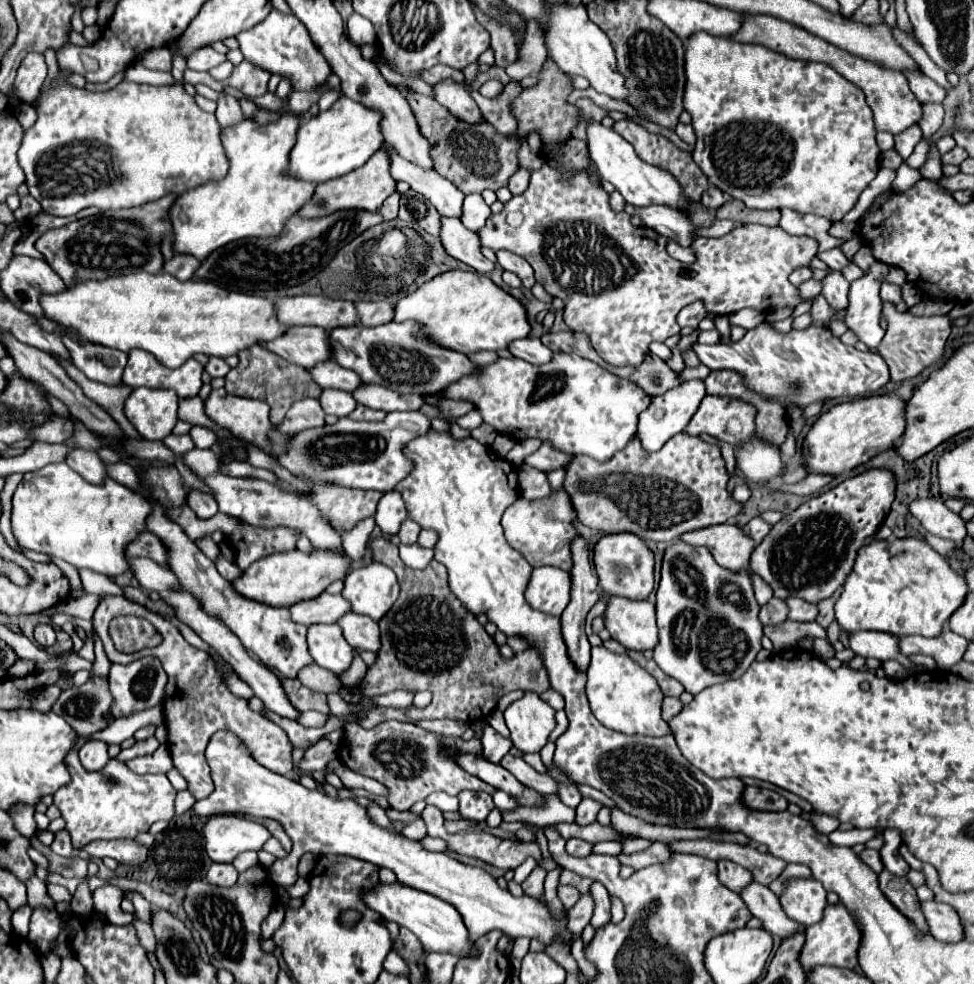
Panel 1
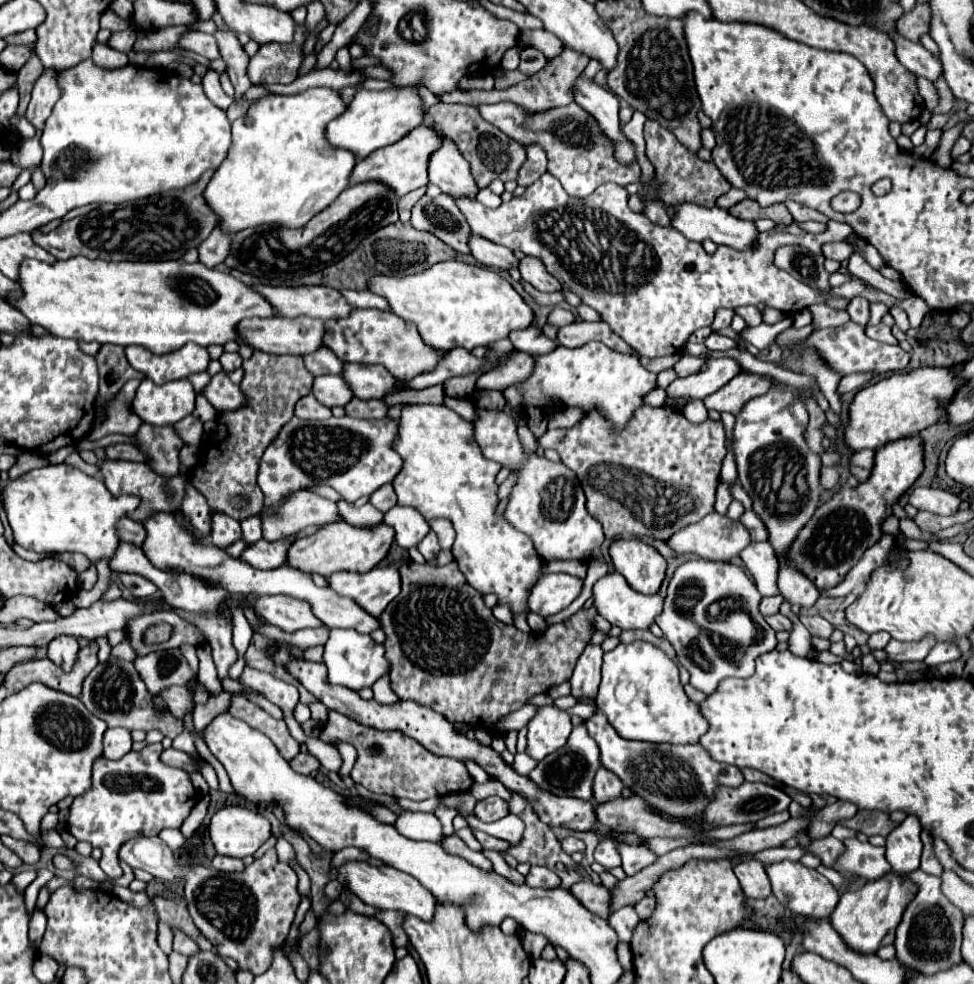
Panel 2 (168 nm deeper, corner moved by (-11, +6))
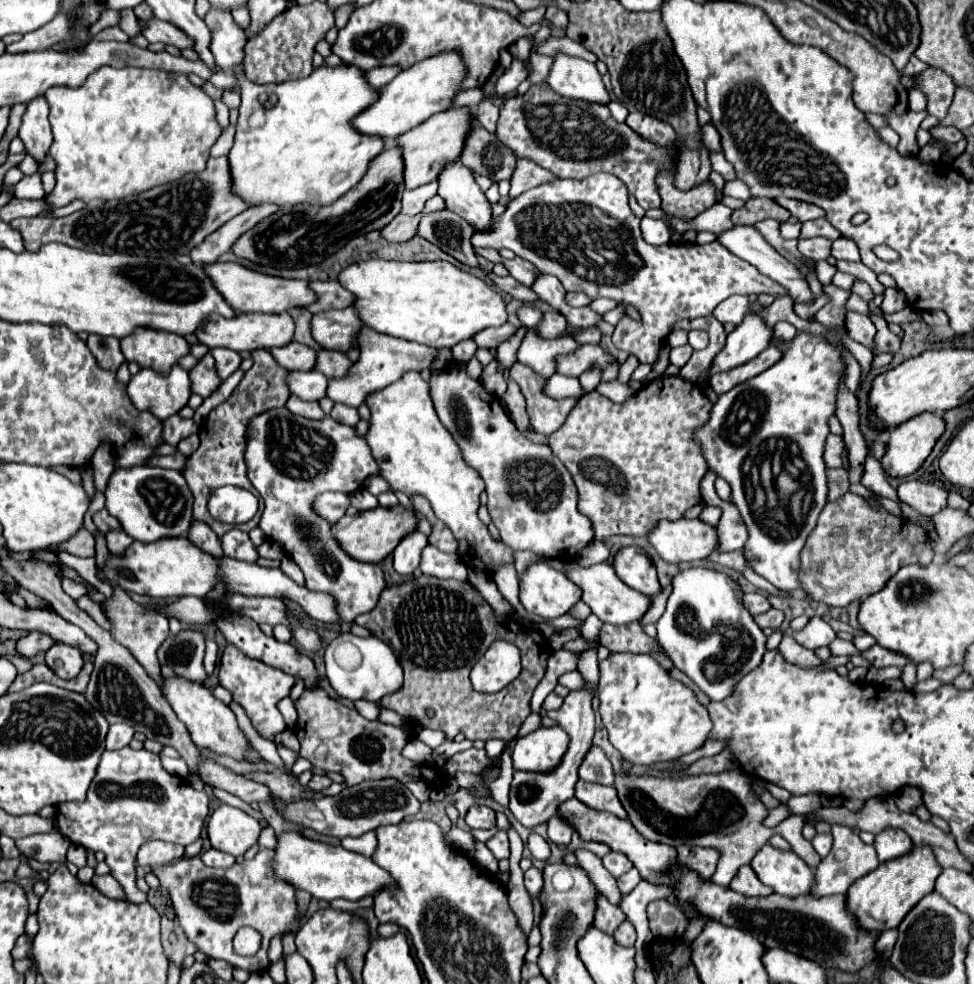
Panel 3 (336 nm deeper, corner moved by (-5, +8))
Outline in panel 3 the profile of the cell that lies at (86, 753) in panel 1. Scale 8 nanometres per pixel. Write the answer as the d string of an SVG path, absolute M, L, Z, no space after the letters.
M116 723L116 725L110 725L110 731L108 731L108 737L106 737L106 749L114 751L114 749L122 749L126 747L134 737L134 729L128 727L126 723Z

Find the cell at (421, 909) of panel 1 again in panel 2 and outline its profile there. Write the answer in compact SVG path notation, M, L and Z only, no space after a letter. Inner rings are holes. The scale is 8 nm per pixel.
M350 861L338 869L338 881L348 887L354 895L358 895L364 903L376 907L376 909L392 909L392 911L402 911L406 915L414 915L422 921L432 921L436 913L436 897L414 877L394 869L394 867L372 867L368 863L358 863ZM378 903L394 903L394 905L378 905Z

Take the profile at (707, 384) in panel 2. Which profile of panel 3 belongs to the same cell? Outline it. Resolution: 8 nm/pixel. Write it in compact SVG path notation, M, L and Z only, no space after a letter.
M746 315L740 325L728 335L726 347L714 357L712 361L712 375L716 371L728 371L732 367L738 367L750 359L754 359L758 353L762 353L768 343L772 341L774 329L766 325L766 321L760 315Z

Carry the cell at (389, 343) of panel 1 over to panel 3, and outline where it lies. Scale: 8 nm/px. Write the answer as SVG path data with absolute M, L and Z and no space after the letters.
M352 307L344 311L324 311L316 313L310 321L312 337L330 351L346 353L354 345L354 337L360 331L362 323L356 319Z

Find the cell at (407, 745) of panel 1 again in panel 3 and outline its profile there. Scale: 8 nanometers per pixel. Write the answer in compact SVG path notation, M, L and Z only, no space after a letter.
M322 687L304 689L294 705L298 711L296 737L302 743L300 755L318 769L334 773L338 771L340 775L344 775L346 785L358 785L362 781L386 777L400 779L400 783L422 779L434 787L442 783L442 777L434 767L418 765L400 755L402 747L406 745L406 731L384 725L380 721L364 719L356 709L348 707L338 699L332 699Z

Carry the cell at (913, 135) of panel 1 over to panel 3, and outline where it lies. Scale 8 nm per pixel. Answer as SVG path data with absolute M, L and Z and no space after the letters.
M928 67L928 71L922 71L916 77L916 85L922 89L922 93L926 93L928 115L944 119L956 91L954 79L938 67Z

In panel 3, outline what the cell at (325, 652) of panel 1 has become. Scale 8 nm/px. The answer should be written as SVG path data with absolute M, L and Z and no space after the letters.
M340 633L324 653L326 661L326 677L332 685L332 689L338 693L338 697L348 701L370 701L380 703L384 695L392 695L402 689L404 673L398 657L394 655L392 647L384 643L382 639L370 635L370 637L356 637L352 633Z

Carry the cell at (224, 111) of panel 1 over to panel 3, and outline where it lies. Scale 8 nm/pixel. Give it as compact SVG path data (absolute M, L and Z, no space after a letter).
M210 7L204 21L212 31L210 49L214 53L216 65L222 71L230 71L236 63L242 63L246 35L244 35L244 29L234 23L232 15L228 11L220 11L220 9Z

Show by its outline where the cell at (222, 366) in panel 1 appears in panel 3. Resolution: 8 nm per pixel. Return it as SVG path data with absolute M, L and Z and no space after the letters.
M216 347L210 353L216 359L216 371L218 371L222 381L226 381L240 367L240 363L242 363L240 353L236 353L232 349L226 349L226 347Z

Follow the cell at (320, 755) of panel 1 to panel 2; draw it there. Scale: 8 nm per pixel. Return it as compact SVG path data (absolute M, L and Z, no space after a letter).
M298 753L292 761L290 761L290 767L302 775L312 775L314 771L320 769L320 761L310 755L310 753Z

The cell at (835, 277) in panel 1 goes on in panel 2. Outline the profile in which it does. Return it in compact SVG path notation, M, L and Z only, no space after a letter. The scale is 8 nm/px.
M852 297L850 303L848 303L848 307L846 307L846 311L848 311L848 315L850 315L850 319L854 323L858 323L858 325L864 327L866 321L868 321L868 307L870 307L868 299L864 299L864 297Z

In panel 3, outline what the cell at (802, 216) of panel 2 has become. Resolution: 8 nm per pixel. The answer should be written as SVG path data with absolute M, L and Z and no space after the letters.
M778 197L776 203L780 203L782 207L786 207L794 217L798 217L802 223L810 221L810 219L818 219L824 217L824 209L806 203L806 201L798 201L798 199L788 199L788 197Z

